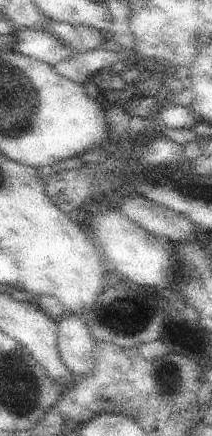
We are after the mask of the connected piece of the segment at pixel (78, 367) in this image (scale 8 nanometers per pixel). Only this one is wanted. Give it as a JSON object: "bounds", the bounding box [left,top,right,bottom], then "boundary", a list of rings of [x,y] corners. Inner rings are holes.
{"bounds":[56,314,96,379],"boundary":[[[65,314],[56,324],[57,347],[65,367],[78,379],[86,376],[93,371],[96,344],[90,329],[77,314]]]}

